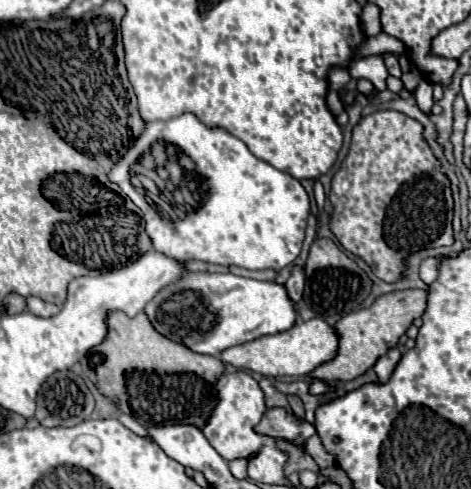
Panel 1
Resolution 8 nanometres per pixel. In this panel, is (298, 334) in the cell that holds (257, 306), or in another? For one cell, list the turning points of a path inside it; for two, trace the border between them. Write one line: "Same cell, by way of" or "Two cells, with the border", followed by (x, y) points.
Two cells, with the border (220, 357), (225, 349), (244, 345), (265, 335), (274, 335), (275, 333), (287, 331), (299, 319)

